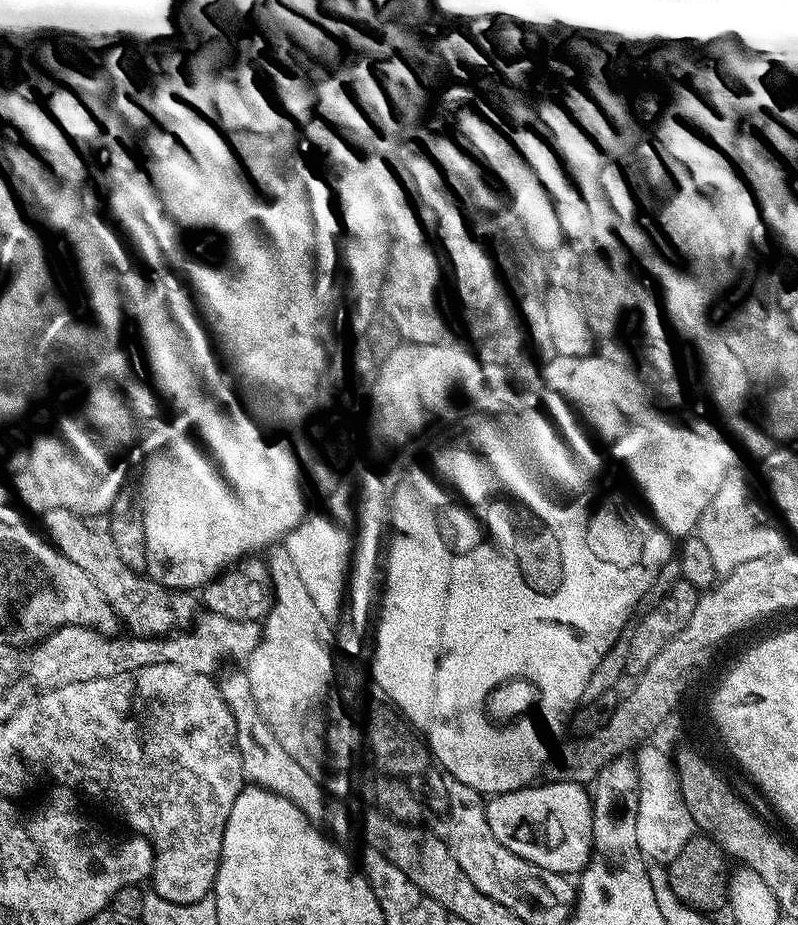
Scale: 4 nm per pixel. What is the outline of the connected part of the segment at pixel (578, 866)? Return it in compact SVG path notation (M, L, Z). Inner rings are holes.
M553 780L553 784L537 783L493 795L484 806L486 818L494 838L518 858L526 858L542 870L579 874L592 856L592 797L585 785Z

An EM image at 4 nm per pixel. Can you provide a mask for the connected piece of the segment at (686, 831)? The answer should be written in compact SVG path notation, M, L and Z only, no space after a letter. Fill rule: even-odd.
M651 744L641 745L634 756L639 778L637 839L639 850L651 863L667 865L678 856L682 847L695 835L696 827L686 809L678 786L675 763L670 754Z

